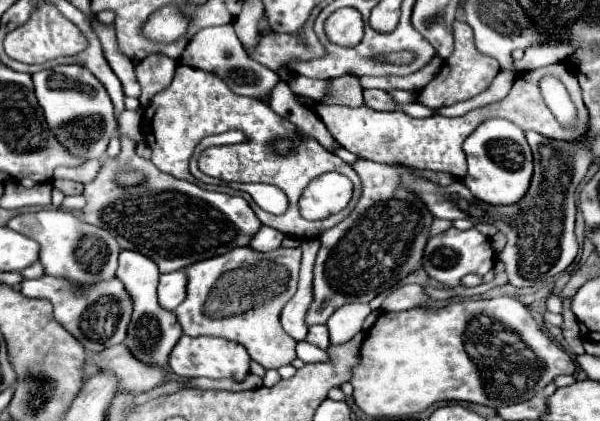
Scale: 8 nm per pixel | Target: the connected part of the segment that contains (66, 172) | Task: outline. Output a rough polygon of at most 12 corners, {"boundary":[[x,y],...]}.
{"boundary":[[99,159],[81,167],[59,167],[55,177],[89,183],[101,169]]}

